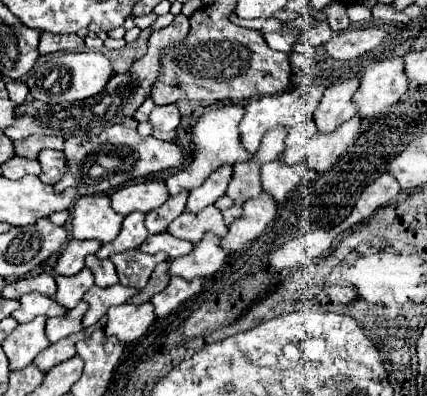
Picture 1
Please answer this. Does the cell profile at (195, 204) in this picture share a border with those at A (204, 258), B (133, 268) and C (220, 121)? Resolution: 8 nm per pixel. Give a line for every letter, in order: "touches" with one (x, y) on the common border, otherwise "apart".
A: apart
B: apart
C: touches (210, 175)

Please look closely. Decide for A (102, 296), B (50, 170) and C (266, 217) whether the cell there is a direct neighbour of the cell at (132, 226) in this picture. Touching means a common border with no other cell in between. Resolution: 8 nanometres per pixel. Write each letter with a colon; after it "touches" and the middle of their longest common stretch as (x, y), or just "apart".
A: apart
B: apart
C: apart

